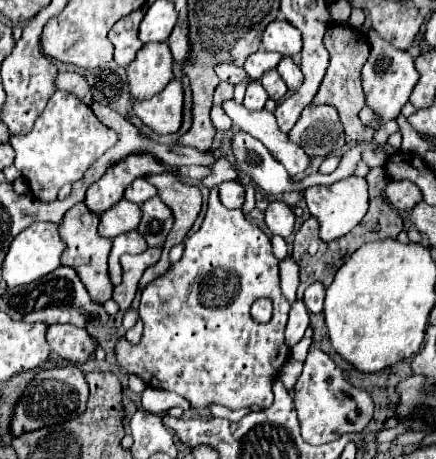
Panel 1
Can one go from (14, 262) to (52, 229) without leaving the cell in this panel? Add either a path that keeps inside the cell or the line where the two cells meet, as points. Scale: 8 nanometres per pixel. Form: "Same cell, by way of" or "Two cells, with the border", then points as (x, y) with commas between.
Same cell, by way of (38, 253)

